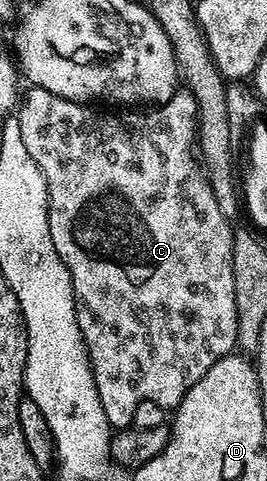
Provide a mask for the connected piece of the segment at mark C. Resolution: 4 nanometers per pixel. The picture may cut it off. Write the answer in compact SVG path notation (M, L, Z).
M40 86L28 89L28 94L22 95L21 101L17 106L17 117L21 124L21 140L25 144L25 149L29 152L29 156L33 160L37 160L37 168L41 168L41 172L45 176L45 184L47 185L47 215L49 216L49 236L53 236L53 248L57 248L57 256L61 256L61 260L65 264L65 268L69 268L69 276L73 284L73 292L75 293L75 315L77 316L77 324L81 328L81 336L85 340L85 348L87 355L91 361L91 371L93 372L93 380L97 384L97 396L101 396L101 408L105 408L105 420L109 420L109 424L116 431L126 430L131 426L133 420L133 412L137 408L137 404L141 404L141 400L153 400L153 404L161 404L164 408L174 408L185 396L185 392L189 392L189 388L193 388L193 384L197 384L197 380L201 380L201 376L205 376L205 372L209 372L209 368L213 368L213 364L217 364L217 360L221 360L225 355L232 353L237 346L237 300L233 296L233 240L235 239L235 230L233 229L232 219L226 218L224 213L220 211L220 205L213 194L213 188L204 174L200 165L200 159L197 157L196 147L196 126L198 124L198 106L197 100L191 95L186 88L180 88L175 91L175 95L167 102L156 105L148 114L131 114L135 112L119 112L123 114L102 114L102 109L92 108L90 105L82 102L70 102L67 98L57 96L53 92L49 92Z

